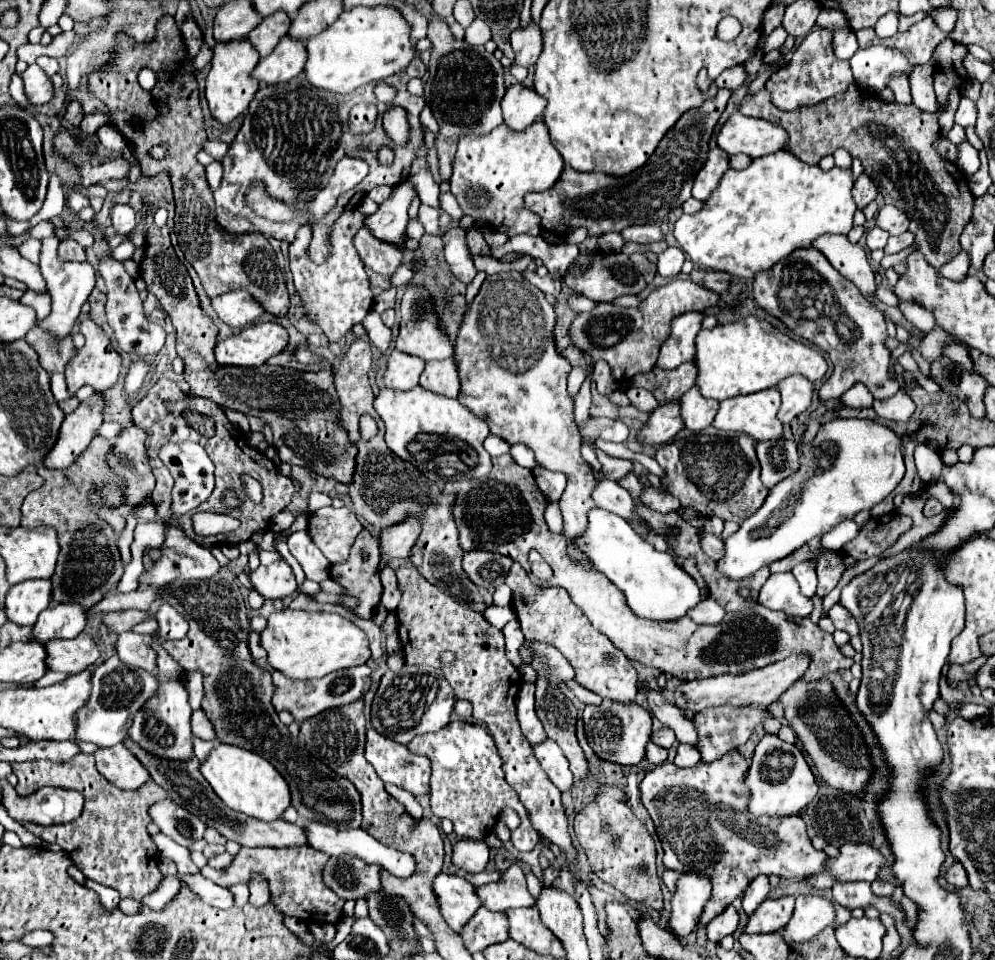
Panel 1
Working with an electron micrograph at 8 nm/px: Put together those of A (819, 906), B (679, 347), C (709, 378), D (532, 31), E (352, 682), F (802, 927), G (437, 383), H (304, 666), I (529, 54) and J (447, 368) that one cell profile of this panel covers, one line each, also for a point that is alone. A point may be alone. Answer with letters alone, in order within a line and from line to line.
A F
B
C
D I
E
G J
H

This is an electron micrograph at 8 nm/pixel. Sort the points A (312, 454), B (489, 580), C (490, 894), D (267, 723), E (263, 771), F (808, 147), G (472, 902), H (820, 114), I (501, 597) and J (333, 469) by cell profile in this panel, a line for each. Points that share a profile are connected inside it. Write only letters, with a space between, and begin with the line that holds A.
A J
B
C
D
E
F H
G
I

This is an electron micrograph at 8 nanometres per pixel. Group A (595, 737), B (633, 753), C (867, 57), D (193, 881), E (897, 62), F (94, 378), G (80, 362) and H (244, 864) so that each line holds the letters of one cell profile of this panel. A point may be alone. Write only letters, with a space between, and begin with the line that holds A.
A B
C E
D
F G
H

